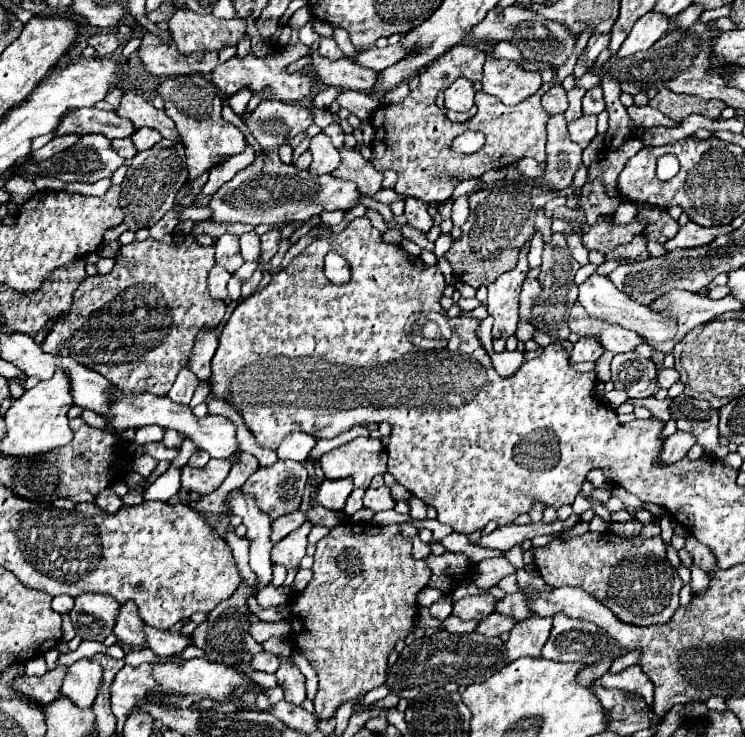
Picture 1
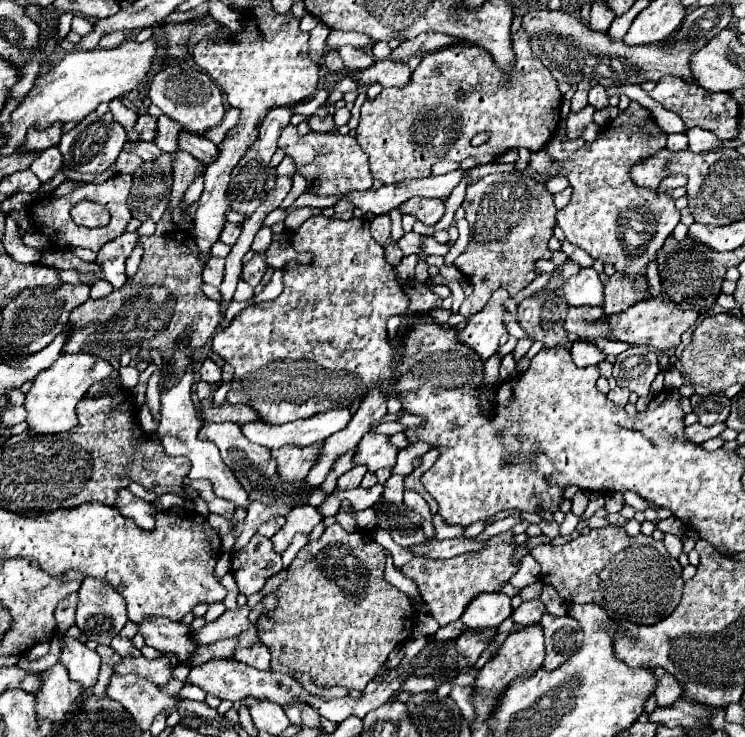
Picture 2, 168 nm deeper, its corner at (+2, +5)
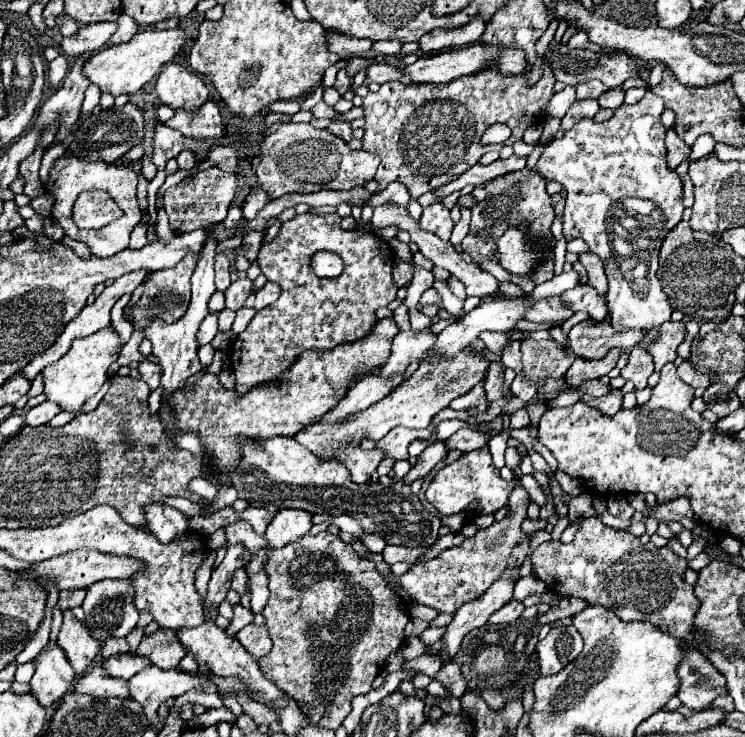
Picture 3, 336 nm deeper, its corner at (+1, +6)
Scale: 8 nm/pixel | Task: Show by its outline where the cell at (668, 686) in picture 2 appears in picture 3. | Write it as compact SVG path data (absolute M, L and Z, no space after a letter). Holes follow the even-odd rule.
M688 651L684 663L678 669L680 675L680 691L678 697L684 707L702 711L712 705L712 701L720 695L726 695L726 677L712 667L704 655L698 651Z

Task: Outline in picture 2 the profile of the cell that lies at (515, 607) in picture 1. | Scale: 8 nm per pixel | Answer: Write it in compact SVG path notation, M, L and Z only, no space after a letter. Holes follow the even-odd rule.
M527 600L527 602L521 602L521 606L511 612L511 620L521 626L535 624L541 620L543 612L545 612L545 606L541 600Z

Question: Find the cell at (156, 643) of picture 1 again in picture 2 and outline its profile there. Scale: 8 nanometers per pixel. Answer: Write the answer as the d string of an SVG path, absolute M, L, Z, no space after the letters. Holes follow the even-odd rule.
M239 606L235 610L225 610L215 622L209 622L203 628L191 632L191 638L195 644L209 644L209 642L215 642L221 638L239 636L239 634L247 632L251 626L249 612L251 610L247 606Z

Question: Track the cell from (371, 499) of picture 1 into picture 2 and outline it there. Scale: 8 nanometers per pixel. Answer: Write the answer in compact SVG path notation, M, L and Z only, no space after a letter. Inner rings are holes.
M391 476L385 484L383 484L383 500L387 500L389 504L401 504L403 502L403 476Z

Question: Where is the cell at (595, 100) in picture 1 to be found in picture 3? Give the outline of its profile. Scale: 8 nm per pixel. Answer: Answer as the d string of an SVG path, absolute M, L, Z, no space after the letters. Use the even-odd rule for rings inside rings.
M620 85L620 87L616 87L616 89L610 89L610 91L606 91L604 95L600 95L598 103L600 103L600 107L618 109L618 107L624 103L624 89L622 89L622 85Z

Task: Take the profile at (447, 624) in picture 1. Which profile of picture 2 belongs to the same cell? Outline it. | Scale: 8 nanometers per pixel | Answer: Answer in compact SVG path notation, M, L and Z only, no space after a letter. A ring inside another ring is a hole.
M503 532L493 536L487 542L487 548L483 548L481 552L467 552L447 560L415 556L401 568L401 572L417 582L421 598L425 600L425 604L429 604L431 616L439 622L439 626L447 626L461 618L463 608L479 592L500 592L501 587L510 581L511 576L517 572L517 566L511 564L513 548L513 534Z

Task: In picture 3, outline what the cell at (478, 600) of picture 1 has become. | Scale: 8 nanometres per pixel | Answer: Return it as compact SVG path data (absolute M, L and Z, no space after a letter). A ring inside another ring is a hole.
M520 601L506 603L500 611L496 611L496 613L488 619L488 623L490 623L490 625L508 625L508 623L520 619L522 611L524 611L524 605L522 605Z

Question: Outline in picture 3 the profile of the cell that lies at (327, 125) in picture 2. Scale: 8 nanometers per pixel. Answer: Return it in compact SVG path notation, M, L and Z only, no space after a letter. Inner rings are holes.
M334 121L330 127L328 127L330 133L334 133L336 137L344 139L346 143L352 141L352 129L350 129L350 123L340 123L340 121Z

